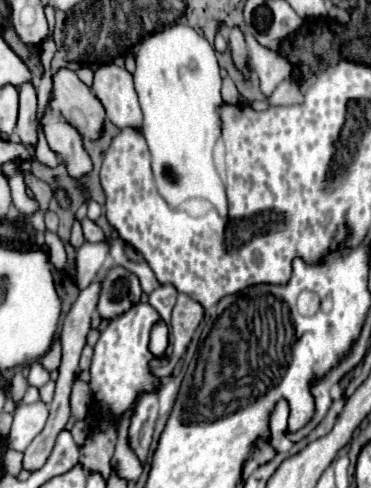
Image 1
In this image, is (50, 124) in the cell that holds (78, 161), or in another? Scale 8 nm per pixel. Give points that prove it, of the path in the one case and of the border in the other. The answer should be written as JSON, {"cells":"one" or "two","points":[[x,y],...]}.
{"cells":"one","points":[[77,160]]}

